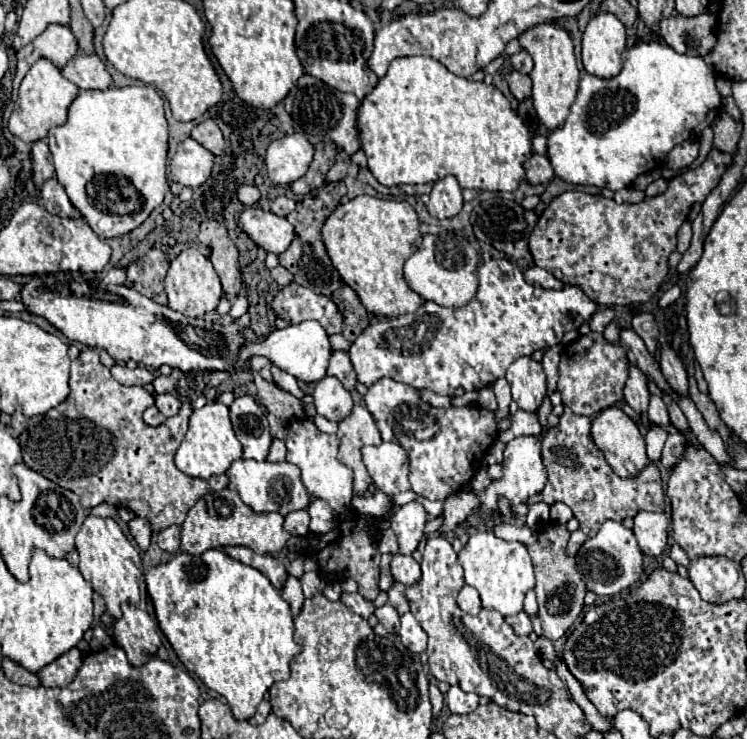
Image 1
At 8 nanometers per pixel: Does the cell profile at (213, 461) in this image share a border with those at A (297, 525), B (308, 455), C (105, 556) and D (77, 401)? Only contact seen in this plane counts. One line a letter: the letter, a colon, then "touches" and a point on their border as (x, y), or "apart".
A: apart
B: apart
C: apart
D: touches (177, 450)

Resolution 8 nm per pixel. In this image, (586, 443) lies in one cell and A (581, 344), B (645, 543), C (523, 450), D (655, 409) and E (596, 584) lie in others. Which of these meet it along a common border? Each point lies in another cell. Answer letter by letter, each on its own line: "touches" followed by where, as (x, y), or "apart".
A: touches (577, 413)
B: touches (647, 510)
C: touches (545, 469)
D: apart
E: touches (603, 523)

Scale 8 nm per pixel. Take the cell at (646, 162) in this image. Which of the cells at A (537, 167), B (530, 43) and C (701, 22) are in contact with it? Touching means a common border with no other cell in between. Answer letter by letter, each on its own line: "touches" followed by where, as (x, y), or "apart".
A: touches (550, 164)
B: touches (571, 104)
C: touches (680, 53)

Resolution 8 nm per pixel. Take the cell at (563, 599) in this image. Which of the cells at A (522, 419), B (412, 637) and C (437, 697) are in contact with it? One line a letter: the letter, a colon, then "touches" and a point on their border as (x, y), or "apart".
A: apart
B: apart
C: apart

